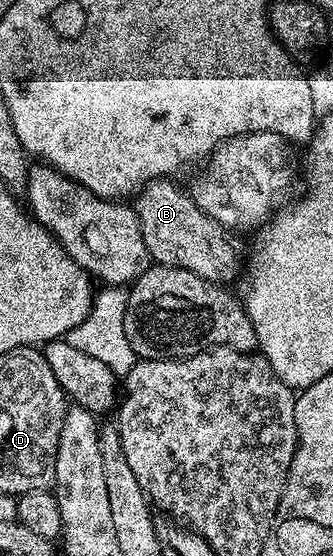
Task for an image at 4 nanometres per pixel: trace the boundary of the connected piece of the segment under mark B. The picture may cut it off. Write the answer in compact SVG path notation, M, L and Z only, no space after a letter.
M170 178L154 179L134 196L133 206L141 221L147 254L158 266L189 269L211 283L231 285L235 270L241 267L232 232L206 215L184 188L182 191Z

